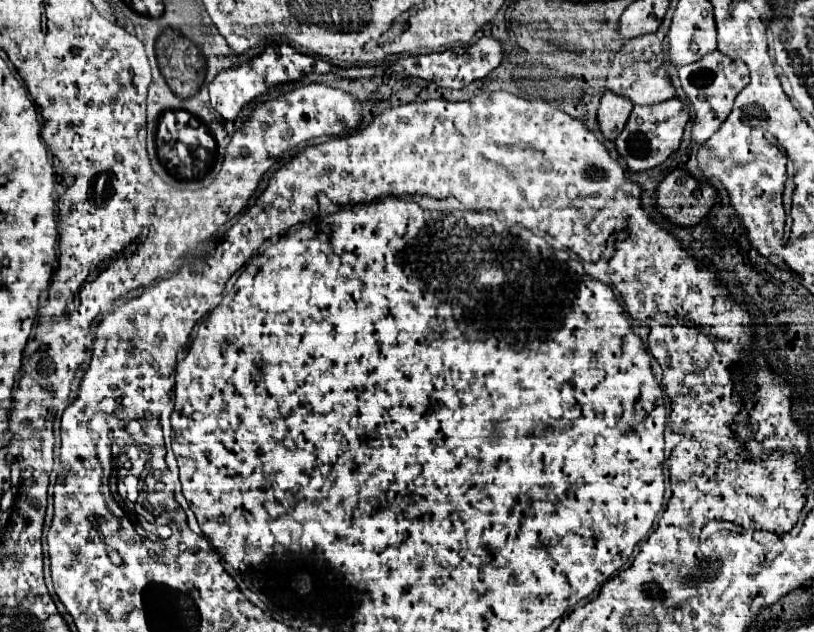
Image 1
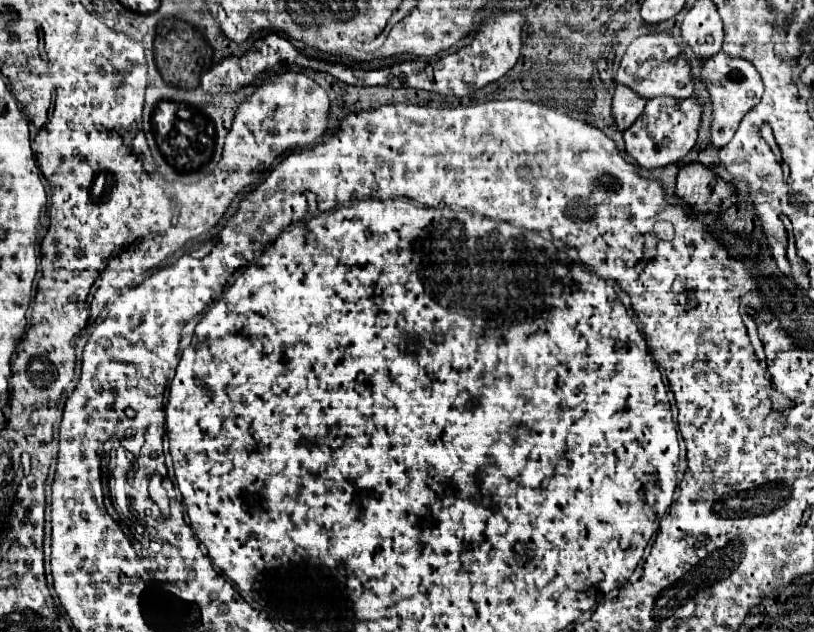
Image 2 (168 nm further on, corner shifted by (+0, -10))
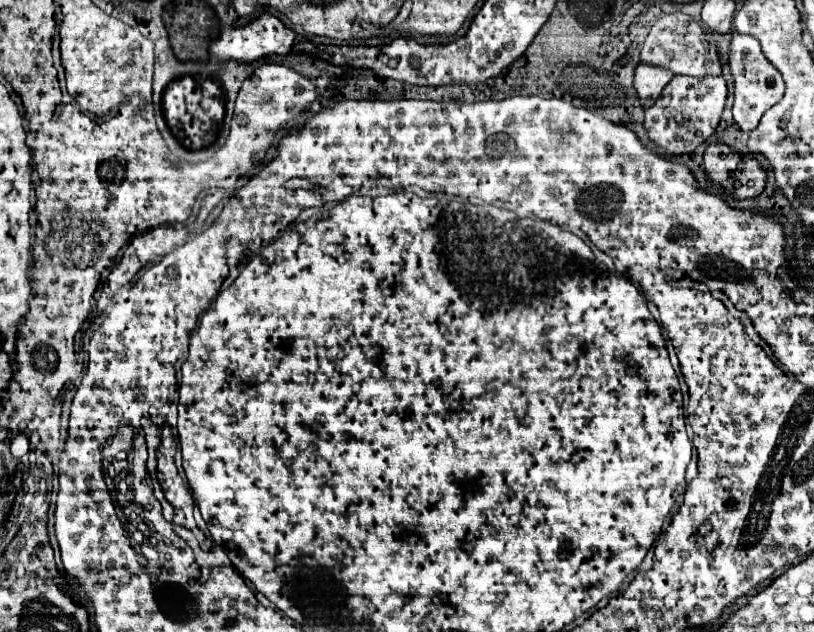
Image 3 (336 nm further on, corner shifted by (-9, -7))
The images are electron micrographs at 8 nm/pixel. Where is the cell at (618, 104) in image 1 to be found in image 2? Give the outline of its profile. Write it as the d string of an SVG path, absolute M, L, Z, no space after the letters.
M618 85L614 93L614 101L612 101L612 111L614 111L618 129L626 131L638 119L638 115L642 115L644 105L646 105L646 99L642 99L640 95L634 95L630 87Z

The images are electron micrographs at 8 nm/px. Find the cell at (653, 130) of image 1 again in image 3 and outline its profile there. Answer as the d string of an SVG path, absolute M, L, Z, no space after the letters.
M675 76L661 92L659 100L645 110L645 130L649 140L667 156L677 158L691 154L701 146L715 130L725 108L727 84L721 76L695 80L689 76Z

